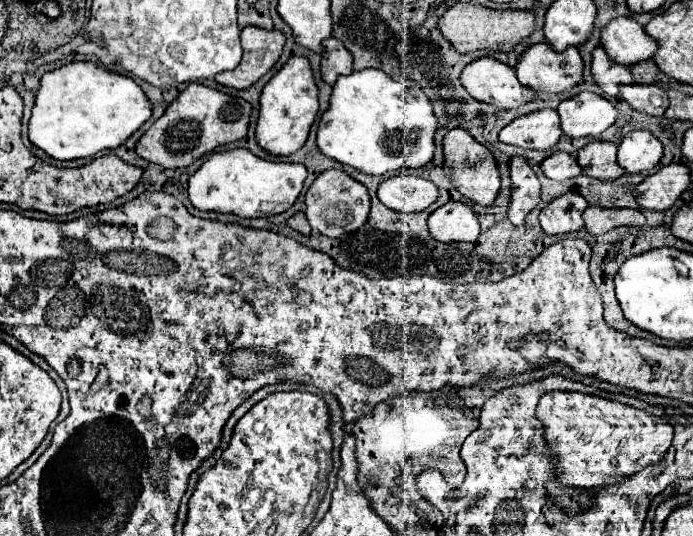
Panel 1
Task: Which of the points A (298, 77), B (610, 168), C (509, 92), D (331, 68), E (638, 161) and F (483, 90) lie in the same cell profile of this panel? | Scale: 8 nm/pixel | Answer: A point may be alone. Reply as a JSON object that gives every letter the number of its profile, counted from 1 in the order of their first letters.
{"A":1,"B":2,"C":3,"D":4,"E":5,"F":3}

